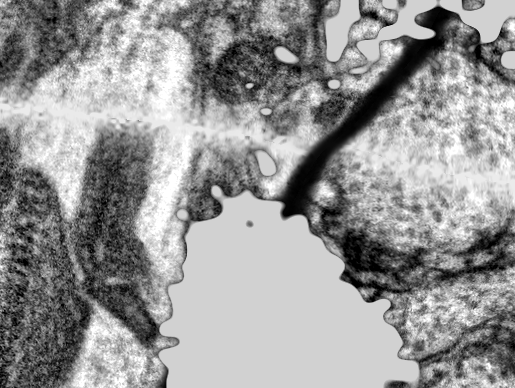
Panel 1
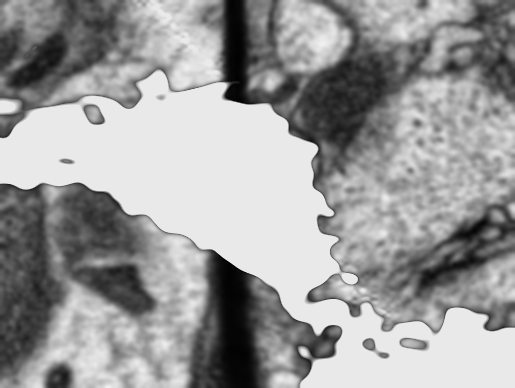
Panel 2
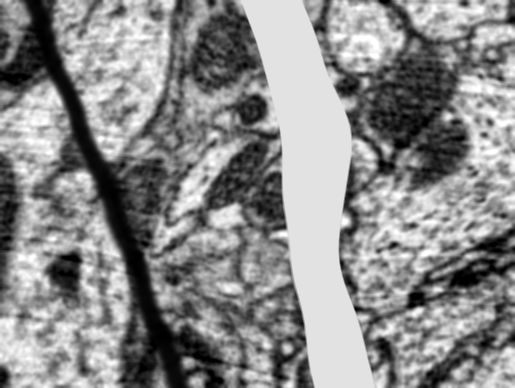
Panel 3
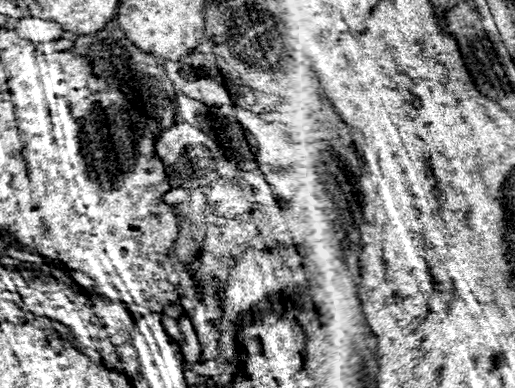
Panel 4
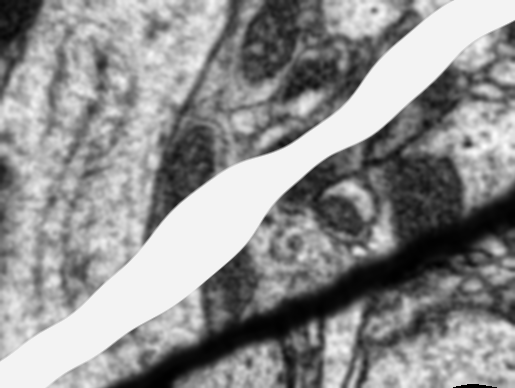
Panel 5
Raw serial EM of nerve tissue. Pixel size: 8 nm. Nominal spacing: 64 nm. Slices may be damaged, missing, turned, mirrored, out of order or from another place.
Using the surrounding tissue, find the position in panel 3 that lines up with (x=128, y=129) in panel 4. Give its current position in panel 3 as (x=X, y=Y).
(x=419, y=147)

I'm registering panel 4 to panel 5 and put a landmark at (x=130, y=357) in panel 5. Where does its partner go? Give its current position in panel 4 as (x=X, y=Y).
(x=439, y=303)

